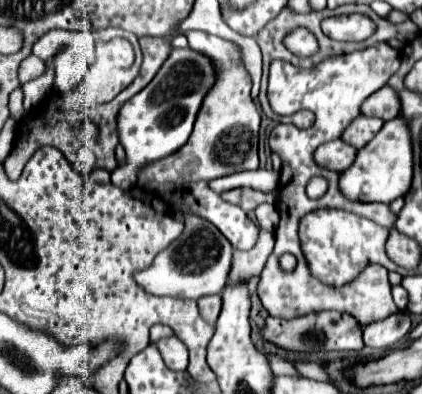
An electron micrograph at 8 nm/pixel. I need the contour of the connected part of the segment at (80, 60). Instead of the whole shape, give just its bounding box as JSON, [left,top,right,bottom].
[33,30,93,92]

